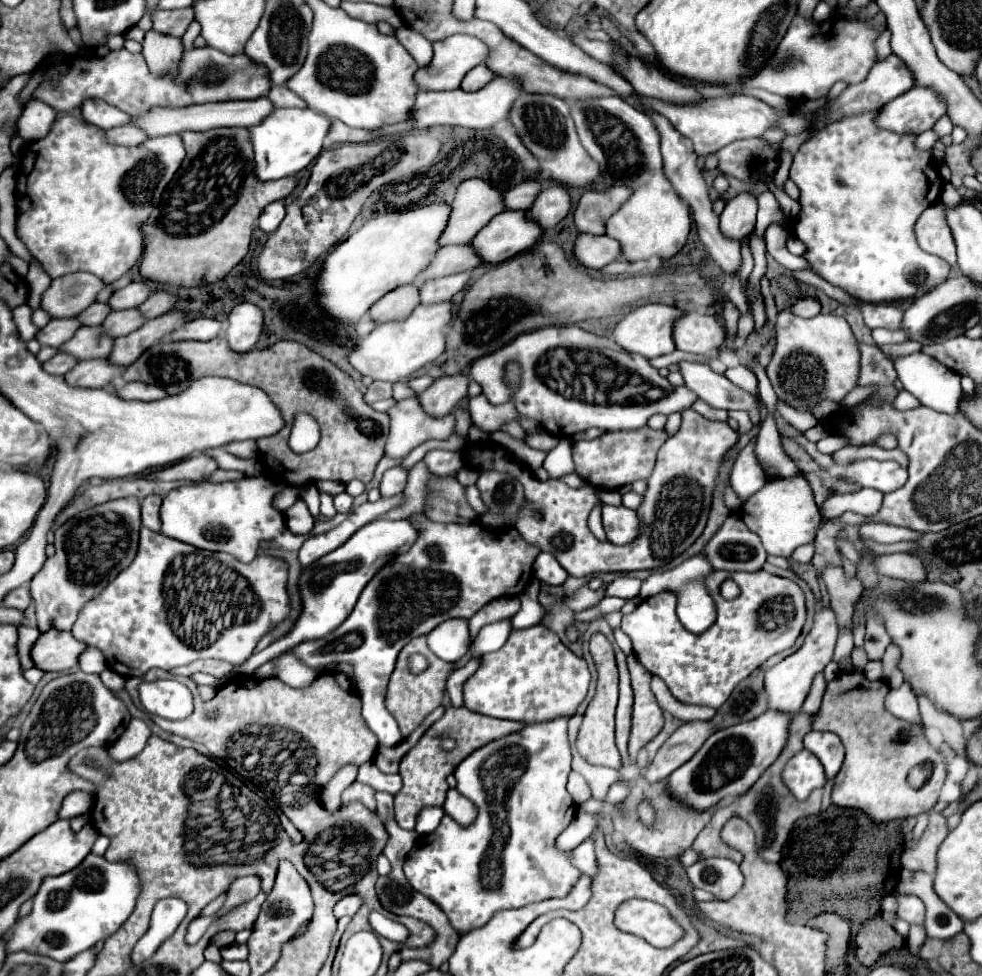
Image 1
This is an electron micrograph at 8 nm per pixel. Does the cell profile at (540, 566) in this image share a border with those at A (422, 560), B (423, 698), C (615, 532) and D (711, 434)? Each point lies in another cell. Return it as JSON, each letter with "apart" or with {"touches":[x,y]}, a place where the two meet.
{"A":{"touches":[532,566]},"B":"apart","C":"apart","D":{"touches":[556,560]}}

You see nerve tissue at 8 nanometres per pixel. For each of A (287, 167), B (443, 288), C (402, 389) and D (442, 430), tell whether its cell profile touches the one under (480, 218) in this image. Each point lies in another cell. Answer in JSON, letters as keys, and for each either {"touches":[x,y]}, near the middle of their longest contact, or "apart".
{"A":"apart","B":"apart","C":"apart","D":"apart"}

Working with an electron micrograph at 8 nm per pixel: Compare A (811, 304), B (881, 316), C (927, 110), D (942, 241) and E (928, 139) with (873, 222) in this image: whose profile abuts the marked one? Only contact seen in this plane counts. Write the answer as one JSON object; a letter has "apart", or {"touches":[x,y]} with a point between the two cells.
{"A":"apart","B":{"touches":[882,302]},"C":{"touches":[889,130]},"D":{"touches":[921,246]},"E":{"touches":[917,148]}}

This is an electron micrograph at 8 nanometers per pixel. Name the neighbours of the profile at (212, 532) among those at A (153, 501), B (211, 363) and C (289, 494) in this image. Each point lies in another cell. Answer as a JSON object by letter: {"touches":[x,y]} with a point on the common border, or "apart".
{"A":{"touches":[159,514]},"B":{"touches":[273,480]},"C":{"touches":[277,497]}}

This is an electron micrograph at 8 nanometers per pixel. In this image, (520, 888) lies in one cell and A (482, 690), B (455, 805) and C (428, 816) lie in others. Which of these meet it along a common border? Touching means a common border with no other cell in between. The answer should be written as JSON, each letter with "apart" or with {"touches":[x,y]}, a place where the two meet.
{"A":{"touches":[547,720]},"B":{"touches":[474,806]},"C":{"touches":[435,828]}}

